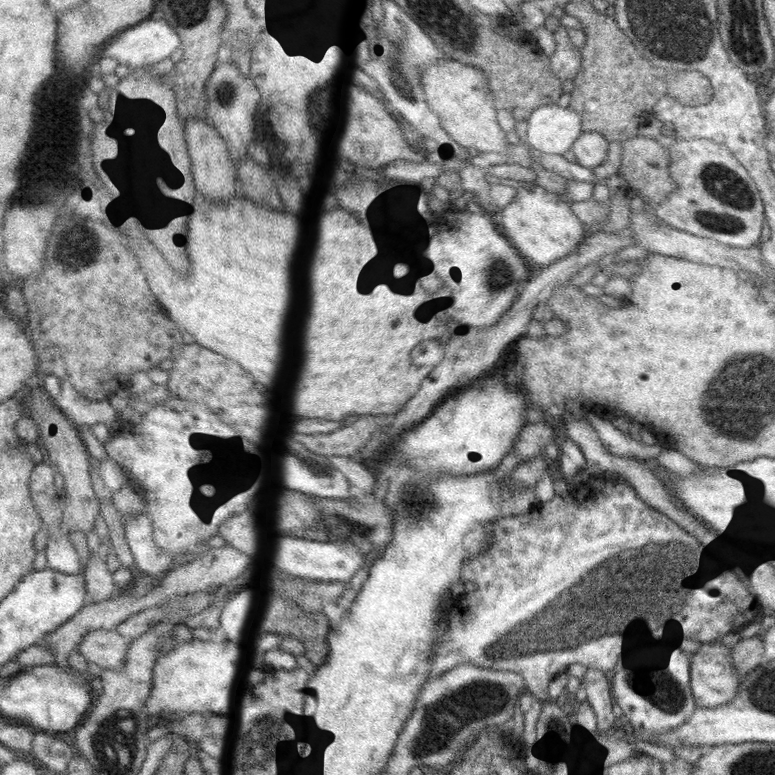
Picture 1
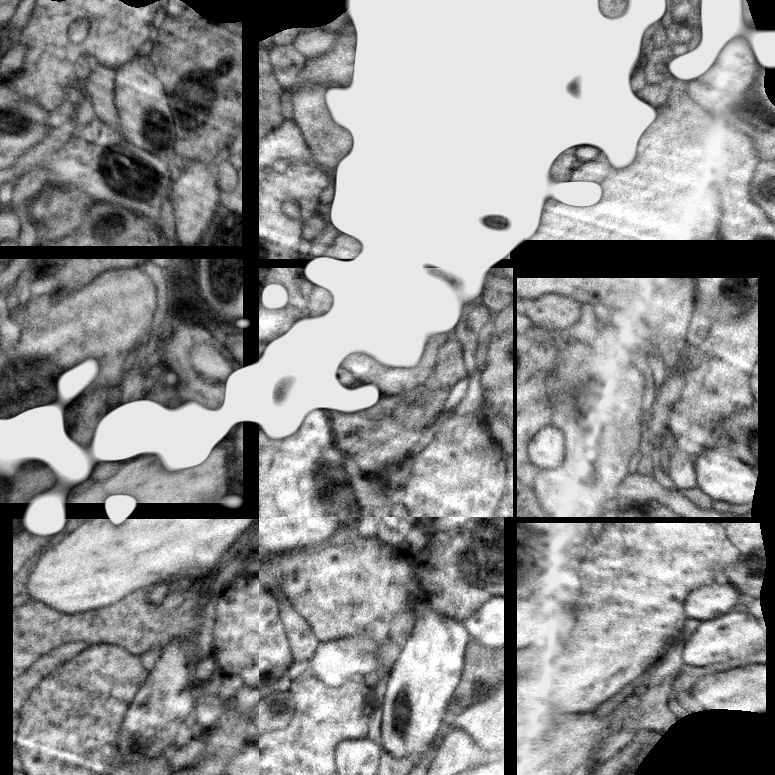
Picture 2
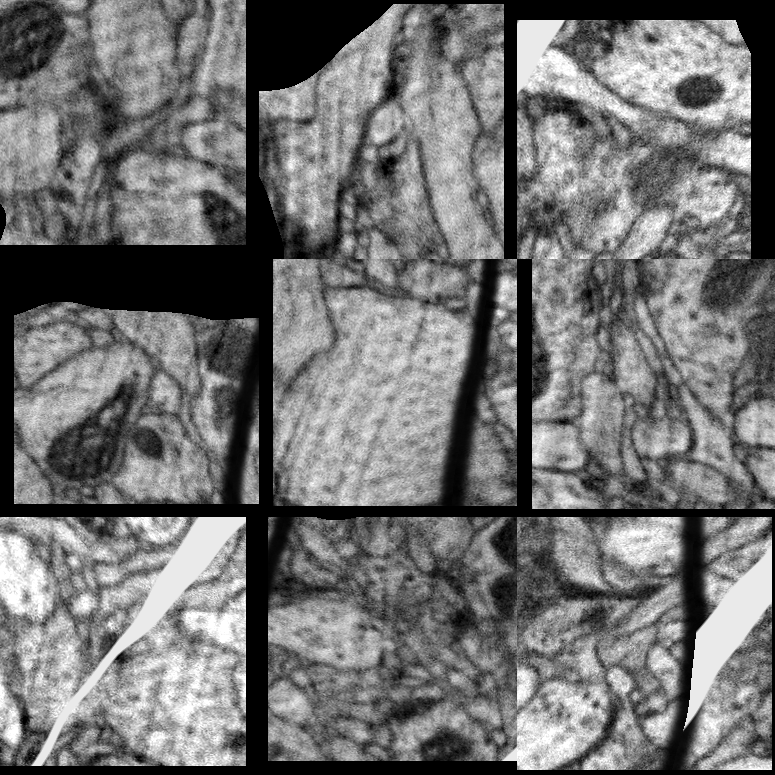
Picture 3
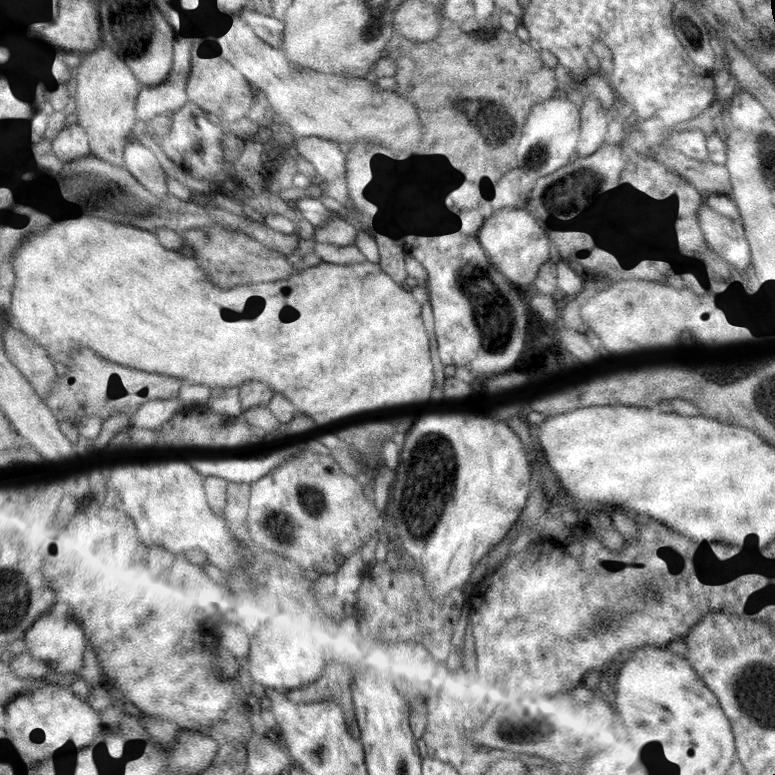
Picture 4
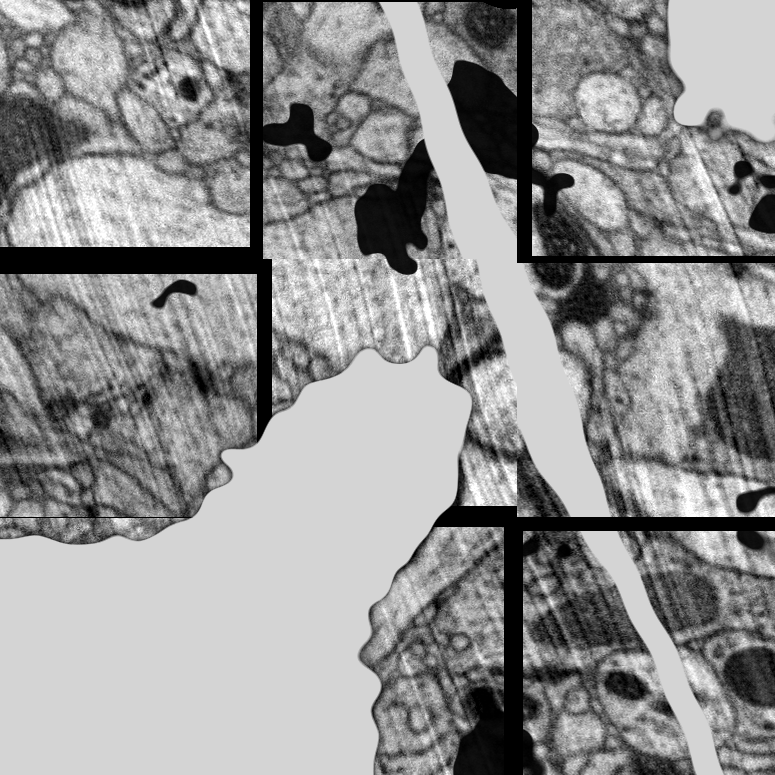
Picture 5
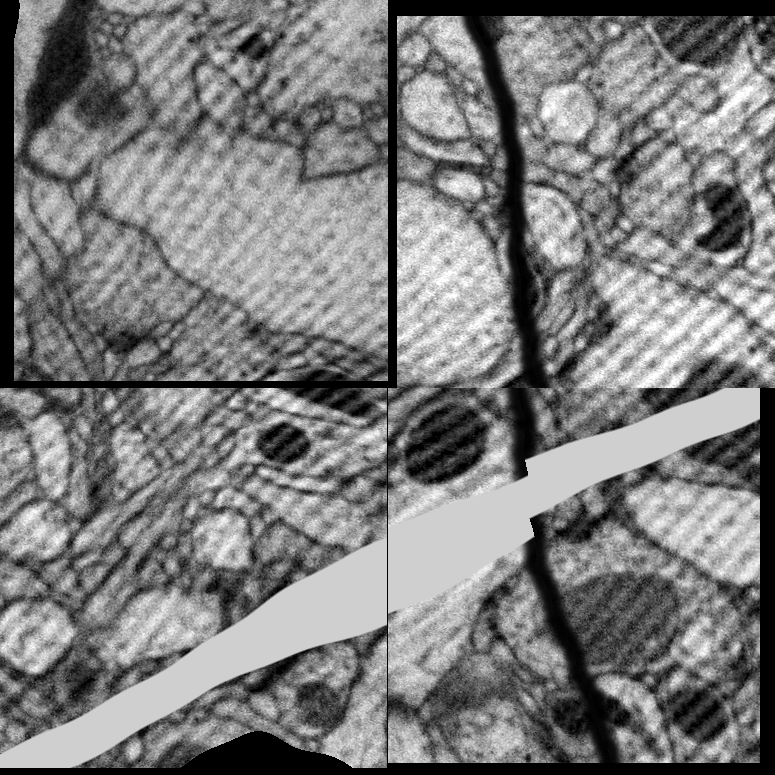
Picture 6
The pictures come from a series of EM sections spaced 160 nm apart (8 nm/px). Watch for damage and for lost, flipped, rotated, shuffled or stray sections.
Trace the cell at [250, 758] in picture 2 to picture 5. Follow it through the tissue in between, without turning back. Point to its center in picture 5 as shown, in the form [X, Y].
[575, 733]

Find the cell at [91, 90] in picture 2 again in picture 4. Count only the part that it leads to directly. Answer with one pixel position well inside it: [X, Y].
[593, 121]

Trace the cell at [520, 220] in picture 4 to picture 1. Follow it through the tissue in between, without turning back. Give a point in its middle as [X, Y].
[541, 227]

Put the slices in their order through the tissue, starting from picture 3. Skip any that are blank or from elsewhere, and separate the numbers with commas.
3, 1, 6, 5, 4, 2

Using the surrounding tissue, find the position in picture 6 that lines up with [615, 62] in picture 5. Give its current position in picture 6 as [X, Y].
[584, 62]

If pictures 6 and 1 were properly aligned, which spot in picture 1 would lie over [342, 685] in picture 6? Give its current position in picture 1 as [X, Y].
[298, 708]

